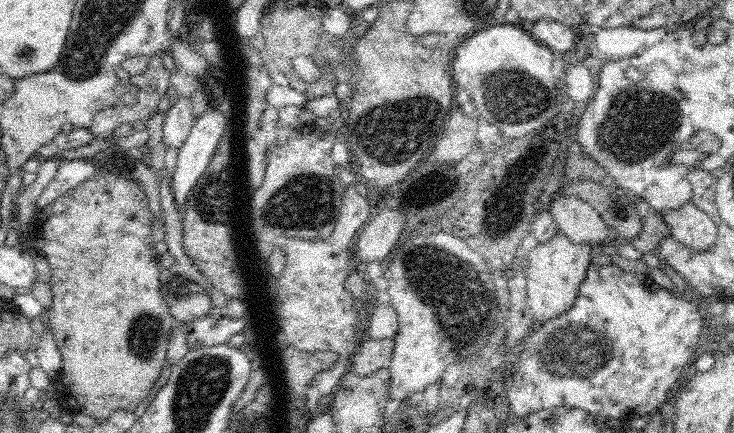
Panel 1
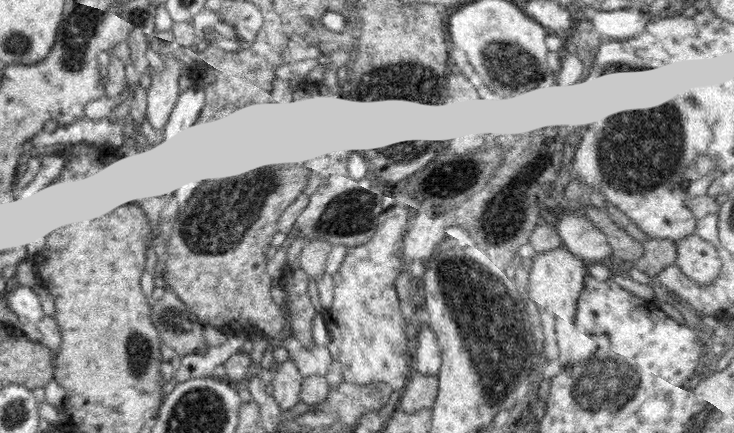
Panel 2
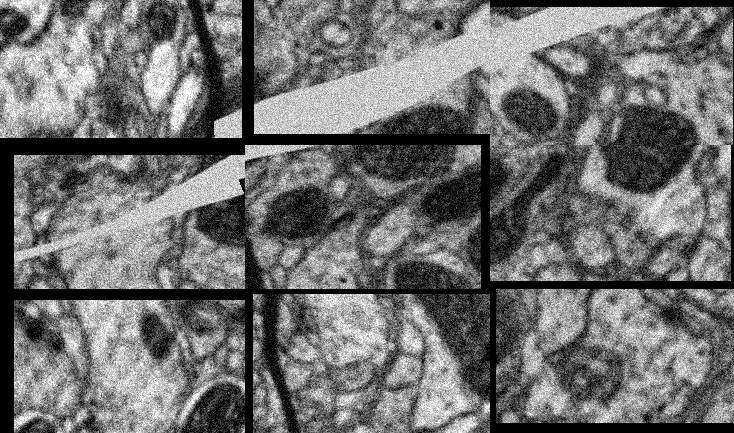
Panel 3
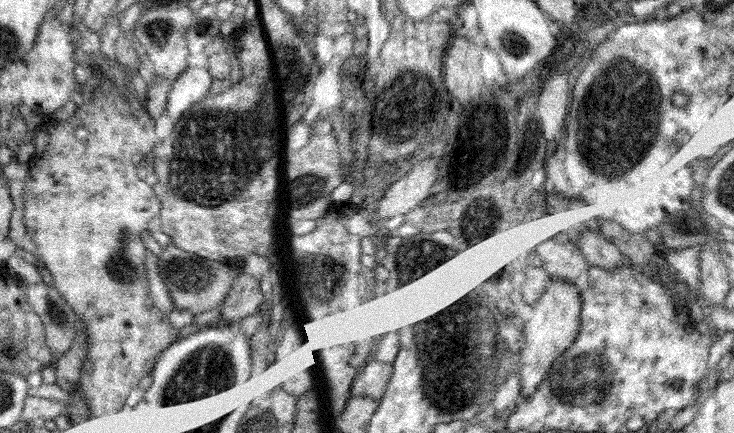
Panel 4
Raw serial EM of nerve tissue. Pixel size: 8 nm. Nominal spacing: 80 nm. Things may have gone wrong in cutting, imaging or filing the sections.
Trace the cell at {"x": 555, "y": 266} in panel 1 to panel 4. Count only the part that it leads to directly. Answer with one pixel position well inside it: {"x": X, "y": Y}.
{"x": 550, "y": 330}

